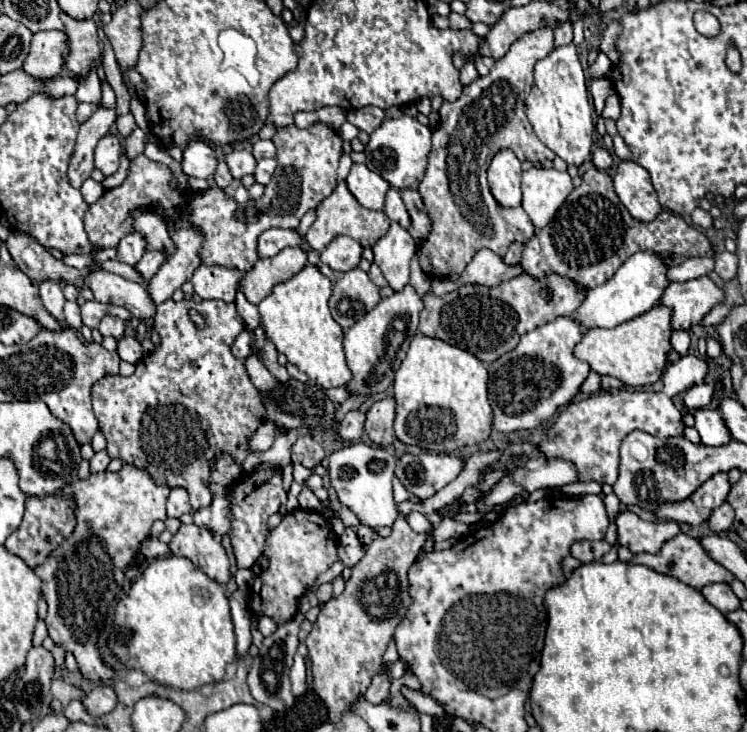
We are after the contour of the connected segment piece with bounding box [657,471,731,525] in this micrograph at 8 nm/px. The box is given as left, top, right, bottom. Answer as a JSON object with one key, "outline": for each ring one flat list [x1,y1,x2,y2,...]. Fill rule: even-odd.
{"outline":[[715,473,687,501,679,501,679,505,663,505,663,509,657,511,657,517,673,519,677,523,701,525,703,521,707,521,713,509,725,503,729,489,731,483,727,473]]}

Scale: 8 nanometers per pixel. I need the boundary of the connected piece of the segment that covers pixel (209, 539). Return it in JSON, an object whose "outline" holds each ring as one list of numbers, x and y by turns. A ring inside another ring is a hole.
{"outline":[[181,525,173,535,169,549,177,557,187,557,197,565,209,579,225,585,229,581,229,559,225,549,213,535,197,525]]}

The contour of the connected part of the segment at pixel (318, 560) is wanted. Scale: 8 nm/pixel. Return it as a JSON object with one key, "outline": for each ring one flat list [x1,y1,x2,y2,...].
{"outline":[[295,509,267,533,263,555,269,559,269,567,259,575,259,601,253,601,253,607,259,617,267,615,277,625,283,625,295,617,299,597,337,561,337,545,331,535,331,527,321,513]]}

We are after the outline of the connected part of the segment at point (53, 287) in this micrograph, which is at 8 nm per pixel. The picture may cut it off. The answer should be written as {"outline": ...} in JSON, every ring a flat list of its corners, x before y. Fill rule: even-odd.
{"outline":[[47,280,39,284,39,295,45,309,59,321,63,321,63,305,65,297,61,291,61,285,56,281]]}

